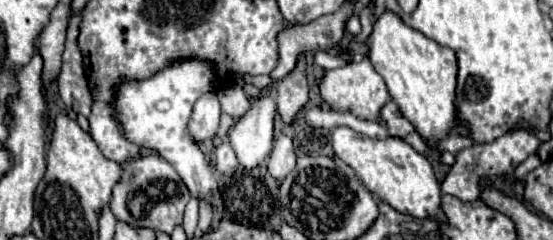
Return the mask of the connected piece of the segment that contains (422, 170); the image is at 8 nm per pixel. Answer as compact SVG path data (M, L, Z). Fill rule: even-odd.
M347 126L333 128L331 136L335 156L341 158L347 166L351 166L355 170L355 176L363 182L363 186L371 190L381 202L389 204L393 210L401 214L445 222L445 214L441 210L441 190L433 174L433 168L429 160L419 152L415 152L407 142L403 142L401 138L373 140L361 136L359 132Z

